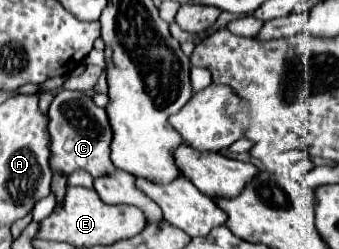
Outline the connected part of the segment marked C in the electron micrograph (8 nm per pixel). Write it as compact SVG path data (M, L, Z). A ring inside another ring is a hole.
M61 89L51 107L49 107L49 133L51 133L51 171L63 171L65 175L83 169L91 173L91 177L105 177L105 173L113 173L115 165L111 163L109 149L113 141L113 129L109 125L107 111L97 107L95 101L85 95L85 91L69 91Z

